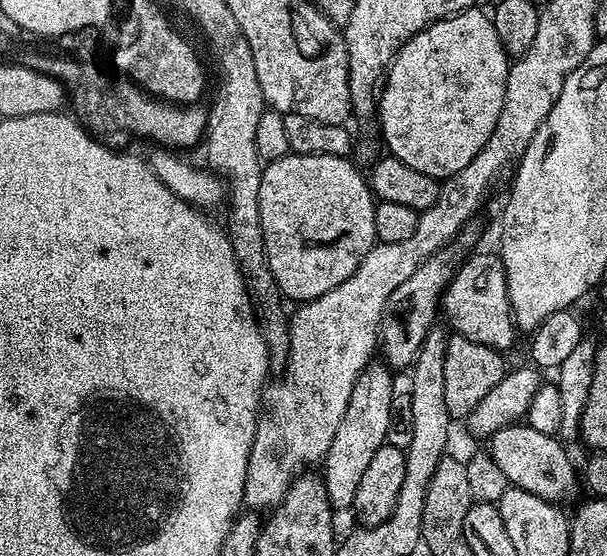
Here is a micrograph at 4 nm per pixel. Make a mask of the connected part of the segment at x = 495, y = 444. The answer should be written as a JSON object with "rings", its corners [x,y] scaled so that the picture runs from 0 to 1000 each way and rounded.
{"rings":[[[852,763],[835,766],[820,777],[807,782],[807,815],[815,824],[820,842],[834,856],[839,874],[852,874],[867,885],[880,885],[880,892],[893,892],[893,899],[901,903],[921,905],[928,888],[936,888],[942,881],[942,872],[952,867],[952,845],[942,840],[942,831],[936,826],[931,797],[924,795],[921,786],[900,777],[885,777],[883,772],[873,770],[867,763]]]}

